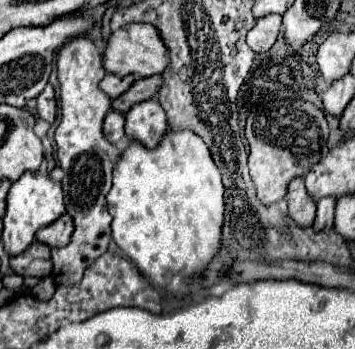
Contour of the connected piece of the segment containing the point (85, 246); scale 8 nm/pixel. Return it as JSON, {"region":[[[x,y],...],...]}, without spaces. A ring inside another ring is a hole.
{"region":[[[75,36],[57,54],[57,80],[59,80],[59,104],[61,122],[55,130],[57,160],[63,168],[63,192],[65,206],[75,222],[75,232],[63,248],[51,250],[55,284],[77,284],[83,278],[85,266],[91,266],[101,254],[107,252],[111,240],[111,216],[107,212],[105,194],[111,188],[111,170],[121,150],[105,140],[101,126],[109,112],[109,96],[99,90],[99,82],[105,76],[101,54],[91,38]]]}

